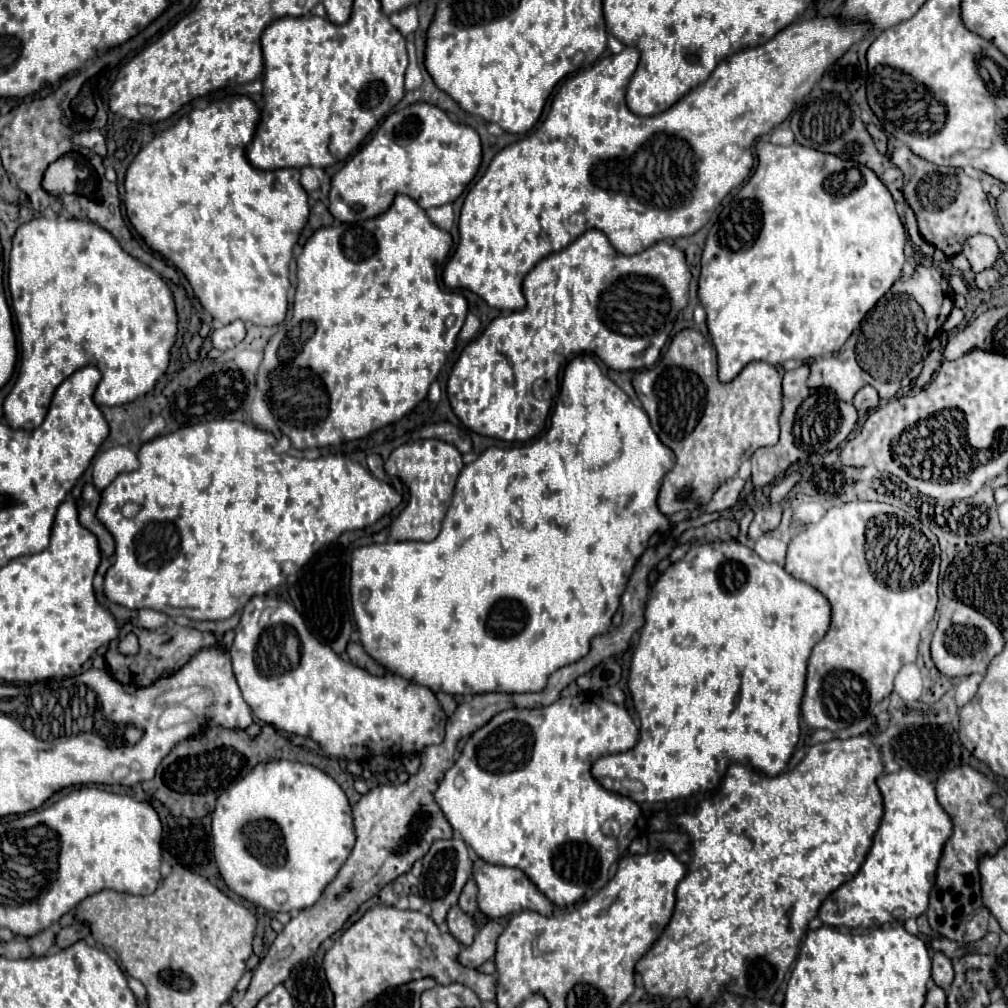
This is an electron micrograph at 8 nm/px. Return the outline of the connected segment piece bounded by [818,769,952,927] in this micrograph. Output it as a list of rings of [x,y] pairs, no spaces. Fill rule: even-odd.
[[[914,769],[884,773],[876,783],[884,797],[884,815],[856,877],[838,887],[818,909],[818,917],[830,927],[902,923],[922,915],[928,907],[928,895],[934,885],[942,847],[952,835],[952,819],[940,807],[934,785]]]

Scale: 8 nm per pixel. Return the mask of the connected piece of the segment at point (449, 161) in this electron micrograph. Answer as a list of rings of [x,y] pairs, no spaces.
[[[430,103],[408,105],[388,115],[384,123],[378,127],[378,131],[372,135],[372,139],[350,161],[346,161],[346,165],[332,177],[329,212],[338,221],[344,221],[344,223],[364,221],[384,213],[398,193],[412,197],[424,209],[454,203],[462,195],[462,191],[468,187],[468,183],[474,179],[480,165],[480,157],[482,157],[480,137],[472,127],[452,123],[442,109]]]

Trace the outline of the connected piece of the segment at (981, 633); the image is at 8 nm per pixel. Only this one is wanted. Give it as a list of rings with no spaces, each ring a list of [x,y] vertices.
[[[950,601],[940,607],[940,619],[938,619],[938,629],[932,637],[930,645],[930,655],[934,665],[938,667],[940,673],[948,677],[966,677],[972,673],[984,675],[988,663],[992,657],[996,657],[1004,649],[1004,639],[998,627],[978,613],[976,609],[960,603],[960,601]]]

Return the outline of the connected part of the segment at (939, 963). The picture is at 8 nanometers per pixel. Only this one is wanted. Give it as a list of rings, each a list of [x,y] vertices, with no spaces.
[[[936,951],[934,957],[932,957],[932,979],[934,979],[934,983],[938,987],[942,987],[946,991],[952,985],[952,979],[954,979],[952,961],[944,953],[940,953],[940,951]]]

